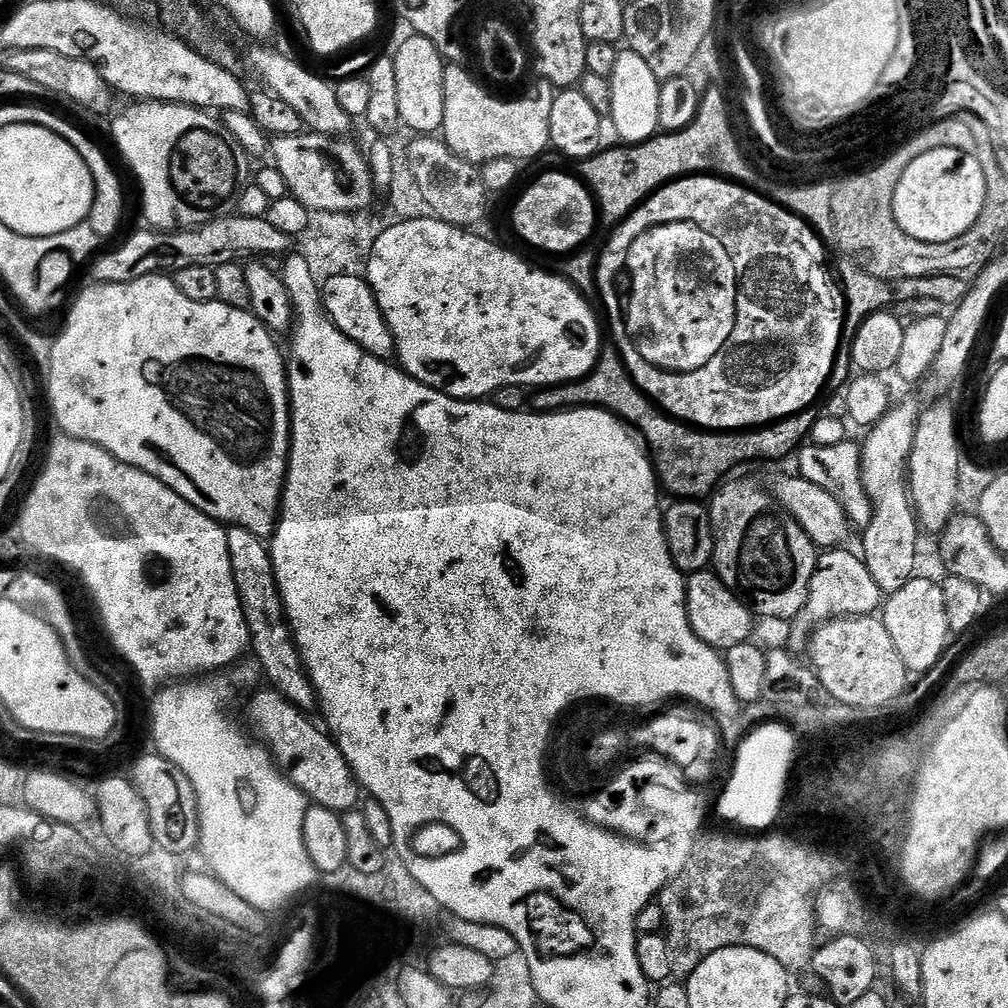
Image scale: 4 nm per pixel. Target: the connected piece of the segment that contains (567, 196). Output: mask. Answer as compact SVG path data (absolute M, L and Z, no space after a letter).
M548 172L538 177L517 198L512 208L512 224L530 247L564 258L587 245L584 243L591 238L592 231L598 225L598 205L579 175Z

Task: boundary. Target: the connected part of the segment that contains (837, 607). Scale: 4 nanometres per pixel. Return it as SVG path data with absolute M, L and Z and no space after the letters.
M841 546L819 553L816 572L808 587L806 606L790 624L792 633L789 634L786 644L793 653L803 653L812 633L826 621L843 616L870 616L881 607L882 594L871 577L870 570L857 553L855 556L846 549L847 547Z

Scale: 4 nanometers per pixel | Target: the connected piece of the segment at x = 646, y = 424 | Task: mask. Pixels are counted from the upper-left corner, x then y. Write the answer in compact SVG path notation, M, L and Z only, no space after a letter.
M615 346L601 349L596 367L582 380L545 387L535 391L530 398L533 412L563 412L570 408L595 407L620 417L625 425L639 433L642 440L644 435L643 443L665 493L673 492L673 497L699 501L711 497L721 487L725 477L732 474L727 472L734 471L739 464L791 457L809 439L818 415L815 407L804 408L786 420L751 430L705 430L685 424L669 416L632 381L628 367Z

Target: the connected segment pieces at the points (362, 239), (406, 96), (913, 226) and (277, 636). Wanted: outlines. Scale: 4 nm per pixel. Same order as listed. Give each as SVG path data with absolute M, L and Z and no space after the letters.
M312 212L302 237L302 255L310 262L310 270L317 280L338 278L338 274L364 276L367 273L374 242L382 231L381 225L369 218L369 215L351 212Z
M408 34L400 44L400 49L394 52L394 75L398 77L398 114L400 124L408 127L412 134L436 134L443 129L446 114L446 90L444 89L444 70L446 61L442 57L442 49L430 38Z
M953 148L926 150L922 158L914 158L906 166L906 174L902 174L894 190L894 218L918 242L950 242L978 222L989 183L990 177L982 170L977 157Z
M229 527L226 531L226 546L230 550L230 566L234 574L234 582L238 590L238 598L242 602L242 614L246 618L250 652L258 665L259 671L269 680L271 687L282 694L295 708L308 714L317 707L316 691L312 679L304 669L296 641L292 639L292 629L284 613L284 603L274 578L272 553L269 545L258 534L250 534L250 530Z

